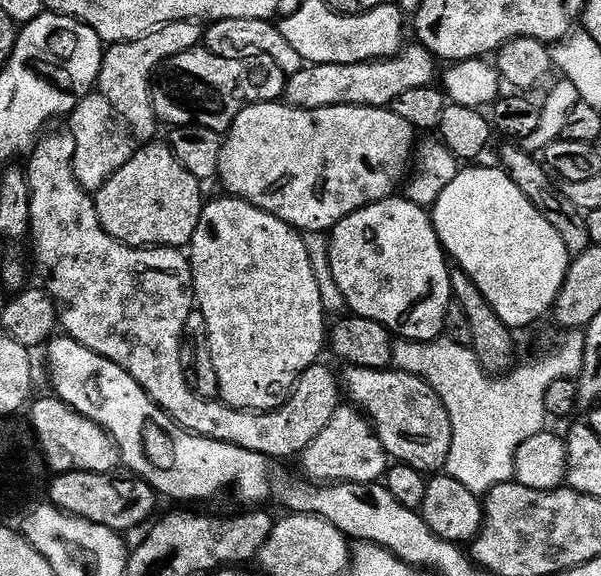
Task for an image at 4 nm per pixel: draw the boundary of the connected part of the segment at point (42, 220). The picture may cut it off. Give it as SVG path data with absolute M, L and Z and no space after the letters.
M73 133L66 135L50 135L45 136L44 141L39 142L36 150L28 159L28 174L30 177L30 192L32 193L32 221L31 228L38 235L38 257L46 263L46 271L54 278L53 294L56 296L57 302L61 304L60 323L63 328L70 327L69 334L78 338L81 343L86 344L94 351L100 351L102 355L109 359L116 359L122 367L132 368L135 375L139 376L143 384L148 385L148 390L158 403L173 415L177 423L187 424L191 431L205 433L214 439L224 439L232 443L240 444L242 447L248 447L256 452L266 454L271 457L277 455L294 455L301 456L303 447L310 444L315 439L319 431L324 429L324 425L328 421L332 421L336 408L343 402L342 391L344 395L344 387L338 384L338 379L334 376L334 371L330 367L322 367L323 365L315 365L309 367L303 375L300 389L295 390L293 396L286 400L285 404L277 408L276 413L255 413L250 409L243 409L237 405L224 405L223 400L218 397L200 397L197 390L192 389L192 379L186 375L182 375L182 331L189 328L190 312L192 310L192 291L186 286L192 283L192 260L189 254L183 253L177 247L148 247L145 245L127 245L118 239L111 239L110 234L106 232L106 227L102 224L98 216L98 209L93 198L86 199L88 195L87 188L78 182L78 175L74 172L72 160L76 157L76 137Z

